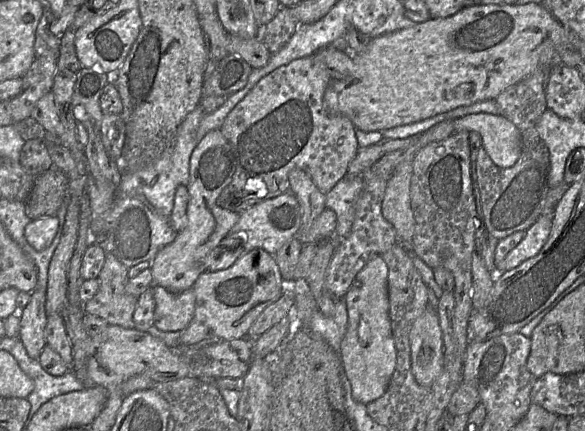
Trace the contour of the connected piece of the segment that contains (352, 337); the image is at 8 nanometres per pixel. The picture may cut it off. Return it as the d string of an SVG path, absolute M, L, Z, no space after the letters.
M374 257L364 266L343 299L348 324L339 354L353 399L367 405L386 392L396 367L396 348L389 317L388 267L382 257Z

